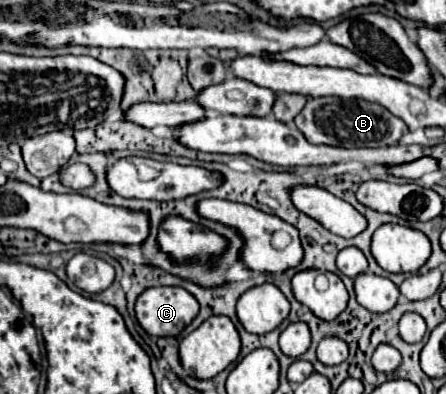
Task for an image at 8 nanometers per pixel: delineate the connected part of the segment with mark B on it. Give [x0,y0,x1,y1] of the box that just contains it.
[295,97,407,147]

